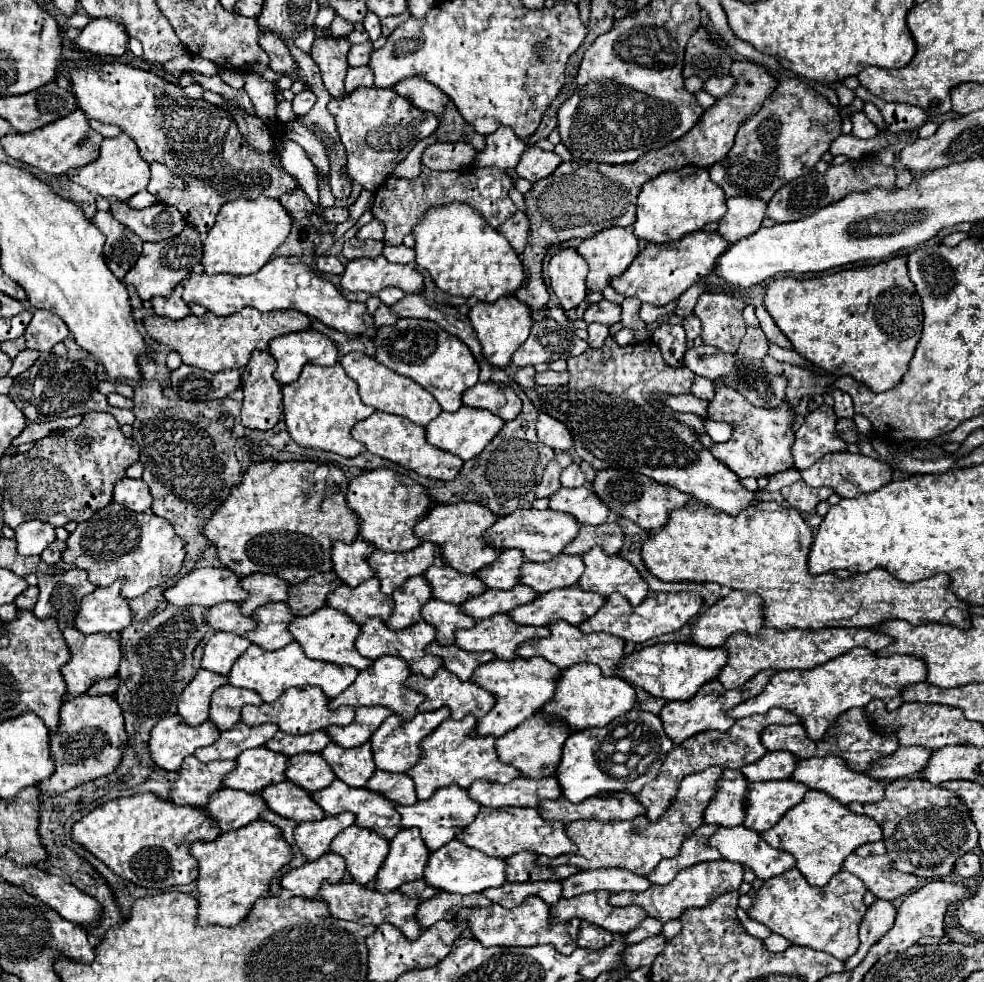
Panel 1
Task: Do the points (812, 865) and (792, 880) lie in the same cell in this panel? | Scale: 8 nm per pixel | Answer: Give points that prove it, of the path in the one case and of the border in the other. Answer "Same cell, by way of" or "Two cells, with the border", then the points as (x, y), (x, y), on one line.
Two cells, with the border (795, 867), (799, 869), (803, 877), (811, 885), (817, 887), (827, 885), (831, 877), (842, 870)

